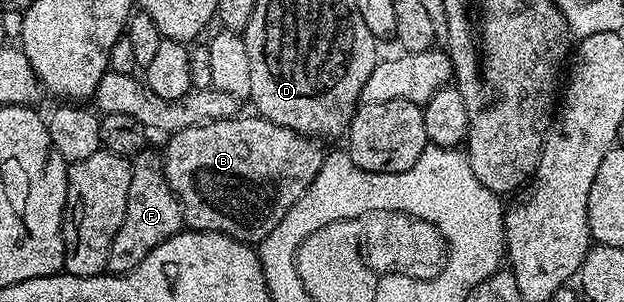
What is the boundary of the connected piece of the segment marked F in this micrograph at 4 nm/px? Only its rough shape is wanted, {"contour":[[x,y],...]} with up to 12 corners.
{"contour":[[161,152],[130,159],[130,197],[107,270],[138,269],[184,227]]}

